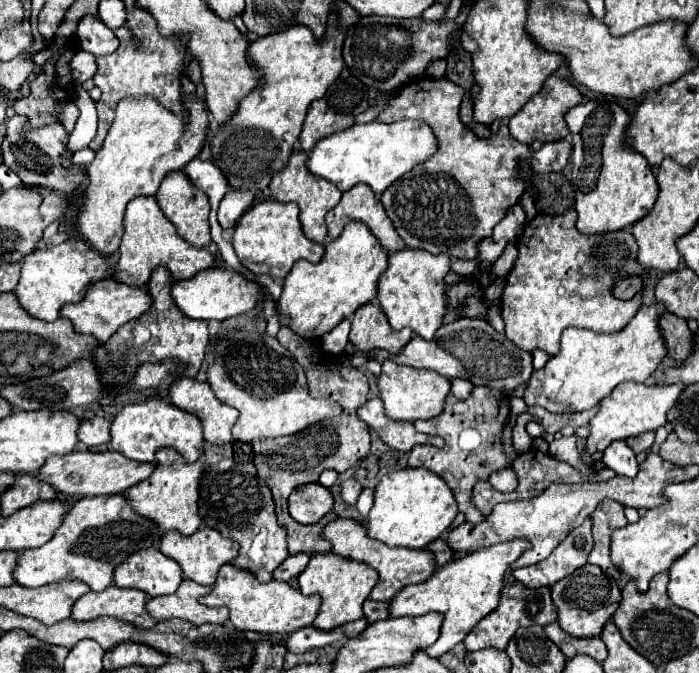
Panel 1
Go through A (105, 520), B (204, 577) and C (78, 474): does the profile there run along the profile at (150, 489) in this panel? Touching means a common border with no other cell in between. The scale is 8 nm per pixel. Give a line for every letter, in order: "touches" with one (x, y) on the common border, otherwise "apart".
A: touches (141, 514)
B: touches (182, 533)
C: touches (144, 479)

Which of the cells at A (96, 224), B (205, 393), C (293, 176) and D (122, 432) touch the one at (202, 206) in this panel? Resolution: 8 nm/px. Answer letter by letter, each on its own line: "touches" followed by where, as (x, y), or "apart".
A: touches (165, 176)
B: apart
C: apart
D: apart

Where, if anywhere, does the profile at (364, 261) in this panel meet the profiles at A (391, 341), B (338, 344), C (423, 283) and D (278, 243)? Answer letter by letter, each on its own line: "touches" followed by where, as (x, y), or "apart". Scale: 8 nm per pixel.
A: touches (358, 307)
B: touches (335, 326)
C: touches (380, 276)
D: touches (308, 260)

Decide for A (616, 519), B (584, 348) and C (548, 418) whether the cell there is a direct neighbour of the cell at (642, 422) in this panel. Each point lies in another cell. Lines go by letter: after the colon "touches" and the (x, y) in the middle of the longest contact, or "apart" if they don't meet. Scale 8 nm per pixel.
A: apart
B: touches (619, 384)
C: touches (594, 415)

